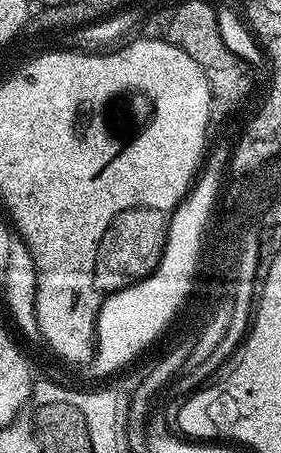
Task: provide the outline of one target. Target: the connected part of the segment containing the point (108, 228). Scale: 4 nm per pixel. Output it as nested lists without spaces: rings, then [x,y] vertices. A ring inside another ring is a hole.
[[[128,204],[122,206],[118,212],[113,212],[113,216],[109,216],[109,224],[105,224],[105,232],[97,236],[97,248],[93,248],[93,264],[89,264],[89,279],[93,276],[101,276],[101,288],[113,288],[113,284],[109,284],[105,276],[141,276],[141,272],[154,272],[164,256],[161,252],[161,220],[165,220],[165,216],[161,216],[161,212],[165,212],[165,208],[173,208],[174,205]],[[133,216],[137,216],[137,224],[153,224],[153,220],[157,220],[157,228],[137,228],[137,236],[133,236]],[[145,232],[153,236],[149,244],[145,244]]]

